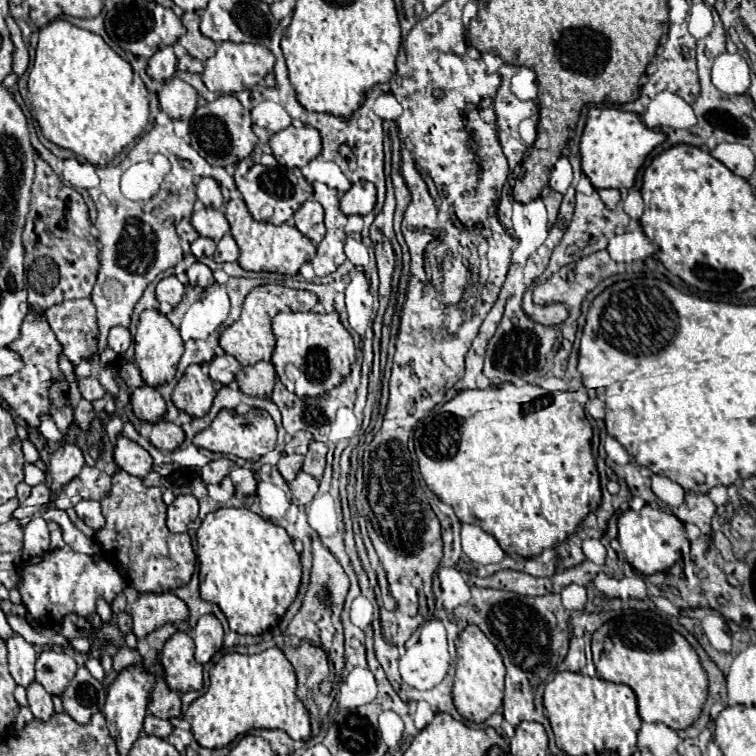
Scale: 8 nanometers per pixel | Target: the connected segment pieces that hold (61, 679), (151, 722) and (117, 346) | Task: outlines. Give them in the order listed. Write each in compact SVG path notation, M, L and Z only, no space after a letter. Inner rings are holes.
M46 649L36 659L36 681L50 695L60 695L72 681L78 665L74 657L60 649Z
M146 715L146 719L144 719L144 733L166 739L172 731L174 731L174 725L172 725L170 721L158 719L158 717L154 717L154 715Z
M112 327L110 333L108 333L108 347L120 355L126 353L126 349L130 347L132 343L132 337L130 337L130 331L126 327Z

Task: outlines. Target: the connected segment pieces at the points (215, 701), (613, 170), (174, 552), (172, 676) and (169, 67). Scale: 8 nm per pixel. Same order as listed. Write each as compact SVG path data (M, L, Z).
M266 649L256 655L226 653L210 669L210 687L186 711L194 739L208 749L230 745L250 729L282 729L296 741L310 737L308 709L296 697L296 673L280 649Z
M592 107L588 111L588 121L580 141L582 171L596 189L628 189L634 185L636 173L644 165L648 153L664 139L666 135L662 131L644 127L638 113L608 107Z
M118 469L112 475L112 489L108 495L100 501L102 515L106 519L106 525L100 531L94 531L94 539L100 543L102 553L108 559L108 553L116 559L116 567L122 573L122 577L128 581L130 587L134 587L138 593L166 593L174 591L178 587L184 587L196 565L196 555L190 545L188 533L170 533L166 527L166 505L162 500L162 491L157 487L146 487L142 479L129 475L122 469Z
M176 631L164 643L158 661L170 691L186 693L202 689L202 665L194 659L194 641L188 633Z
M164 47L156 51L148 61L148 75L156 81L166 81L174 77L174 71L176 71L176 55L172 47Z

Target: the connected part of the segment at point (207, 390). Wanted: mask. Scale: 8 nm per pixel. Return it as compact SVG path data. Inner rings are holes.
M190 365L172 391L172 403L190 417L204 417L210 411L214 395L212 379L202 373L200 365Z

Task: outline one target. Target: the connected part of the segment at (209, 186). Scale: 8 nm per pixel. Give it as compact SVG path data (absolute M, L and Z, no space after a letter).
M202 177L198 187L196 187L198 199L204 203L204 207L212 207L212 209L222 209L224 199L220 193L220 185L216 179L212 177Z

